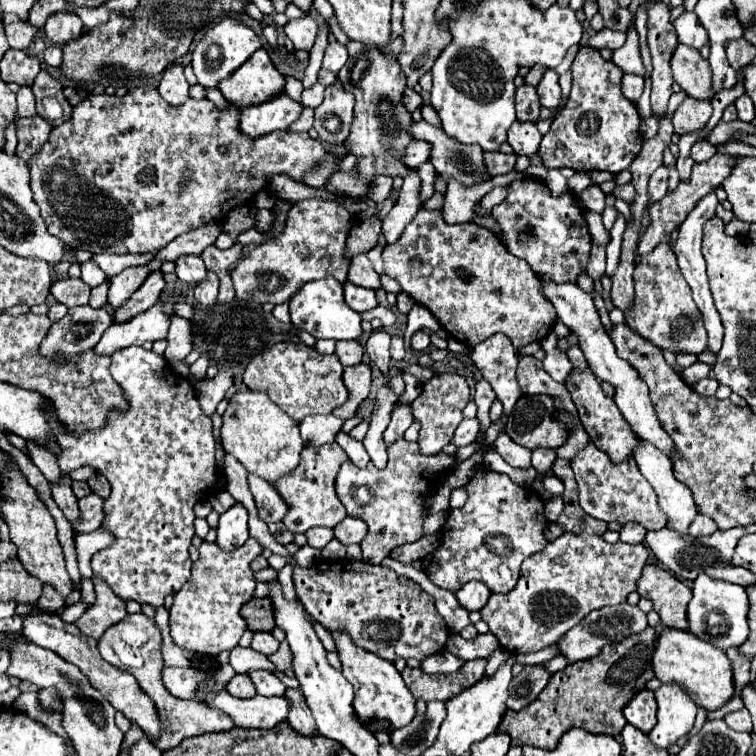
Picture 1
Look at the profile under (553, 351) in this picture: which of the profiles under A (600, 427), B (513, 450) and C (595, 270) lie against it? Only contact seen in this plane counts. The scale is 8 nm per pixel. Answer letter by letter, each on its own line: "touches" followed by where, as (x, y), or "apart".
A: touches (567, 376)
B: apart
C: apart

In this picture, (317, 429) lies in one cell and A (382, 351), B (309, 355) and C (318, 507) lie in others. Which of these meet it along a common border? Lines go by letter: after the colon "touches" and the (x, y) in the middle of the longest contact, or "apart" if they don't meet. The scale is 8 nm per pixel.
A: apart
B: touches (313, 414)
C: touches (319, 445)

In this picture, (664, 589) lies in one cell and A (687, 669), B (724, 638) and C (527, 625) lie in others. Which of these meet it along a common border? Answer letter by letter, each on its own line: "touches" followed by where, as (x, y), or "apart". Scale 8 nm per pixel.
A: touches (674, 628)
B: touches (687, 610)
C: touches (639, 577)

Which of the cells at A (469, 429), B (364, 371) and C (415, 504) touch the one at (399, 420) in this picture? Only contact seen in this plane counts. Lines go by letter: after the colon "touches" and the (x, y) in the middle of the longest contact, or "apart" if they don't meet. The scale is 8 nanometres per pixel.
A: apart
B: apart
C: touches (395, 441)

